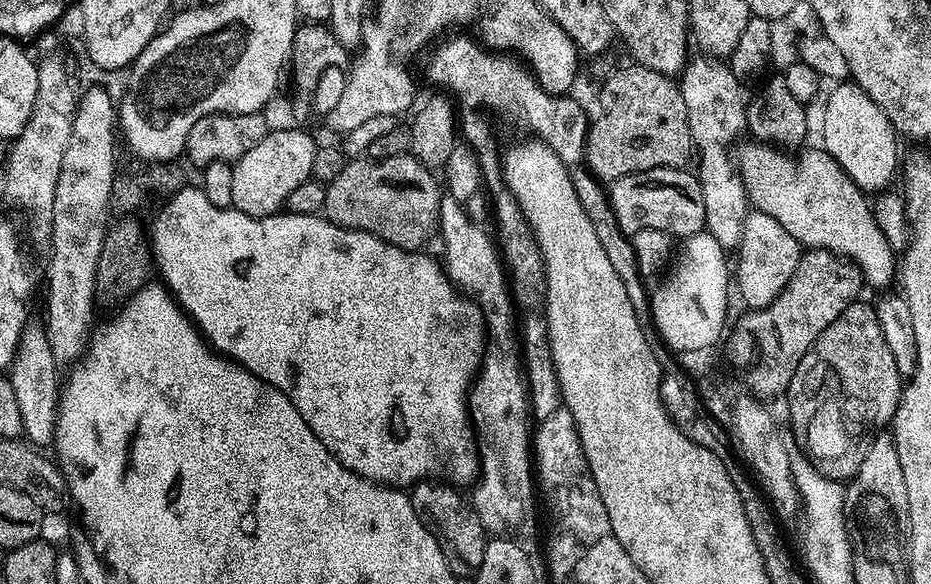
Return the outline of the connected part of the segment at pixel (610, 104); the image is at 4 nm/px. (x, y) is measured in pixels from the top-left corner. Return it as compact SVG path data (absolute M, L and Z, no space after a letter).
M635 62L612 73L600 88L600 109L588 126L583 159L588 171L601 182L611 182L642 170L684 168L691 156L694 145L679 83Z

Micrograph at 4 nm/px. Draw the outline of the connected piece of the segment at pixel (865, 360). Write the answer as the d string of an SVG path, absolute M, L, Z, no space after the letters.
M857 302L842 310L842 314L822 330L802 362L798 362L798 370L786 393L788 416L797 438L804 440L808 447L807 455L817 470L828 479L847 482L858 466L862 466L862 458L877 433L891 425L892 415L900 404L901 391L902 377L883 338L882 328L878 326L875 307L871 303Z

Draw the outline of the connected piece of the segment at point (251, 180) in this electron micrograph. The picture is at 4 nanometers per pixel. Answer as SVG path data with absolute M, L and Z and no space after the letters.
M300 126L294 127L298 128L270 130L262 142L250 146L246 154L235 160L232 164L234 179L230 182L233 208L257 218L277 215L287 205L291 192L310 179L318 140L303 132Z

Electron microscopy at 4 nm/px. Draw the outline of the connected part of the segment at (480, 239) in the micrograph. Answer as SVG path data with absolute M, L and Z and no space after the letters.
M447 194L440 197L440 222L438 232L446 240L446 254L442 258L448 279L465 297L471 298L482 313L490 343L480 361L474 383L468 390L468 415L478 445L480 470L478 483L471 489L470 503L476 509L482 526L489 533L504 534L507 528L520 528L532 516L532 507L538 504L538 488L534 483L534 453L530 435L530 397L522 356L518 351L518 332L514 327L514 305L510 295L510 284L506 279L506 268L495 239L488 237L487 227L475 224L468 216L468 209L459 200Z

